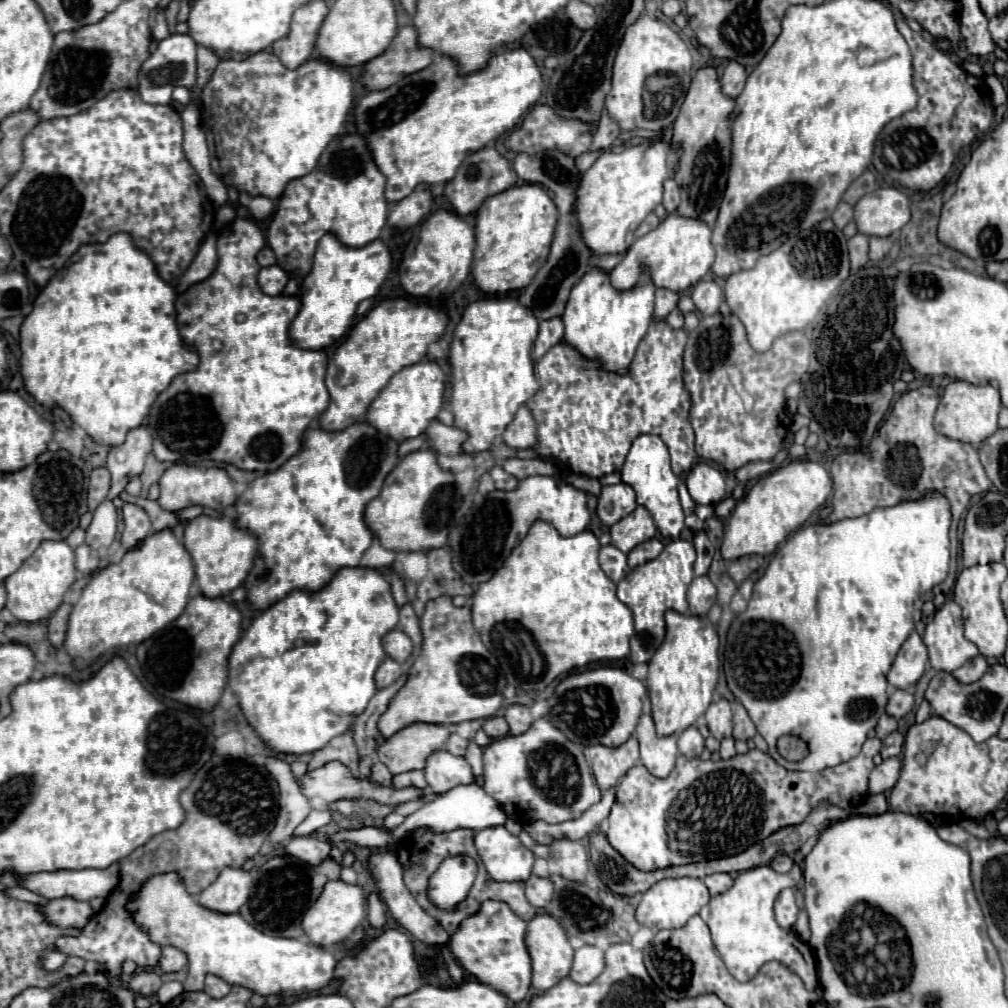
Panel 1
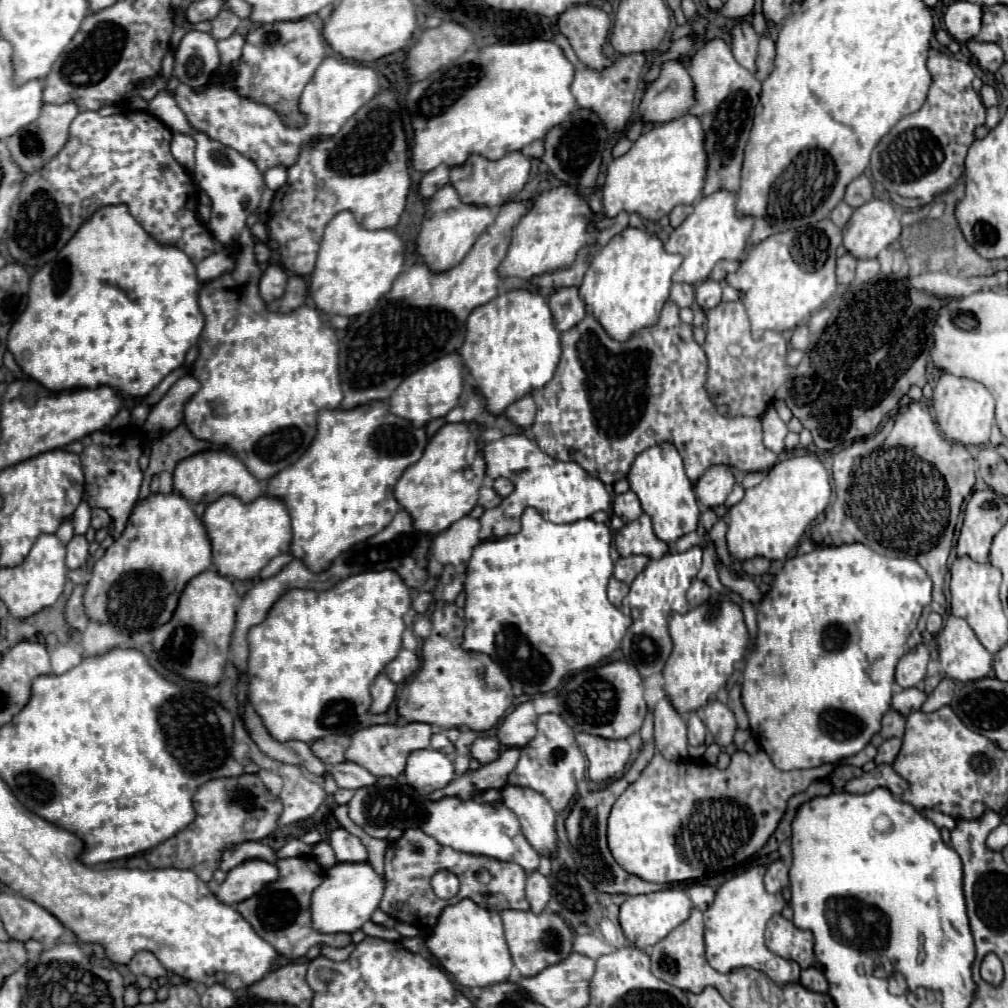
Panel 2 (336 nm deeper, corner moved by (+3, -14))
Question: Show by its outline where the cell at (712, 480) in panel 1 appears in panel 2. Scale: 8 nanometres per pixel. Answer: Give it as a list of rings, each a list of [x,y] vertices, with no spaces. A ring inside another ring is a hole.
[[[709,467],[695,485],[695,493],[703,507],[719,507],[725,503],[733,485],[735,479],[729,467]]]

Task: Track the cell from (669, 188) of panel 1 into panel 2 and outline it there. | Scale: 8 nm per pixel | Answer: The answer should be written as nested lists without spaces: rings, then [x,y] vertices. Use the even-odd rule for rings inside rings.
[[[677,205],[671,213],[669,213],[669,219],[671,219],[671,227],[679,227],[683,223],[683,219],[693,211],[693,205]]]

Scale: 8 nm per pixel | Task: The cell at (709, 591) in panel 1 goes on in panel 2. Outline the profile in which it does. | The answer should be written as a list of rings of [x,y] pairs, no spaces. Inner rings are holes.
[[[695,579],[695,581],[691,583],[689,591],[687,591],[687,601],[689,601],[689,607],[693,609],[693,607],[703,605],[703,603],[709,599],[709,595],[711,595],[709,585],[707,585],[707,583],[703,583],[703,581],[699,581],[699,579]]]

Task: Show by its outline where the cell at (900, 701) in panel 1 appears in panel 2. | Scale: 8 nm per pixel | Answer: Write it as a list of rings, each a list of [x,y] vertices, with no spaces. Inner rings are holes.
[[[911,687],[911,689],[903,689],[901,693],[893,695],[891,707],[893,707],[897,713],[901,713],[903,717],[907,717],[909,713],[921,709],[921,705],[925,703],[925,699],[927,699],[927,695],[925,695],[923,691]]]

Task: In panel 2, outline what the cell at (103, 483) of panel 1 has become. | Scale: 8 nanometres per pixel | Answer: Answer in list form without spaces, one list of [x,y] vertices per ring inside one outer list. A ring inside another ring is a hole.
[[[93,509],[93,513],[91,513],[91,527],[93,527],[93,529],[107,527],[109,521],[111,521],[111,517],[109,517],[107,511],[103,511],[103,509]]]

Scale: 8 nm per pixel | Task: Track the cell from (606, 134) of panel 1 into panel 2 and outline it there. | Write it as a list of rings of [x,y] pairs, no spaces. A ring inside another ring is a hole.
[[[679,59],[665,61],[659,77],[645,91],[637,119],[643,123],[667,123],[681,117],[695,103],[693,81]]]

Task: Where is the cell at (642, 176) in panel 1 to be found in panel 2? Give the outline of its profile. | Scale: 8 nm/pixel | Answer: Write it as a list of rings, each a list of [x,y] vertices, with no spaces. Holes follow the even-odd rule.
[[[693,115],[677,117],[645,131],[633,147],[607,167],[603,185],[603,215],[617,217],[621,211],[637,213],[647,221],[659,221],[681,203],[695,203],[703,189],[707,155],[703,151],[703,129]]]

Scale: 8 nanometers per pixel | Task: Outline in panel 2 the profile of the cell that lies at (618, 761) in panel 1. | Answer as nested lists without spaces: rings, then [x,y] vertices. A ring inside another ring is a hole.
[[[577,735],[577,743],[589,759],[587,773],[591,781],[605,783],[625,773],[625,765],[631,755],[629,743],[625,739],[613,741],[613,739],[599,739],[595,735]]]

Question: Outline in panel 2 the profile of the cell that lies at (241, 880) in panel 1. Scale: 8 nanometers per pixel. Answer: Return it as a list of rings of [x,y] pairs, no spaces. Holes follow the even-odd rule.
[[[251,859],[227,873],[227,879],[219,885],[215,897],[227,905],[241,903],[251,895],[259,893],[267,883],[273,883],[277,875],[279,871],[273,863]]]

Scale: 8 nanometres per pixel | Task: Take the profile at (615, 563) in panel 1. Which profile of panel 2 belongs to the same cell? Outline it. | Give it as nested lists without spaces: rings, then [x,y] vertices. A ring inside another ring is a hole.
[[[615,577],[609,579],[609,587],[607,587],[607,595],[609,595],[609,601],[615,605],[615,607],[621,607],[621,601],[623,597],[629,593],[629,587],[623,583],[623,581],[617,581]]]

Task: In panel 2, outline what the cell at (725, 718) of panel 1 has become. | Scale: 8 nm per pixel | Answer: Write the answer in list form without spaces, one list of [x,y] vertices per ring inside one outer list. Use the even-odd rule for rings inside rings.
[[[713,699],[711,703],[707,703],[707,707],[703,707],[703,721],[705,721],[707,729],[713,733],[715,743],[719,747],[731,745],[733,735],[737,731],[737,723],[735,723],[735,717],[727,705]]]

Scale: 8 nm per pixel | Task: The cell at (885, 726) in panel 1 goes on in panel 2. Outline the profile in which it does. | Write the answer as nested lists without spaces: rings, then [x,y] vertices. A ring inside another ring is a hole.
[[[887,711],[883,721],[881,721],[881,737],[891,739],[891,737],[903,737],[905,733],[905,717],[899,715],[897,711]]]

